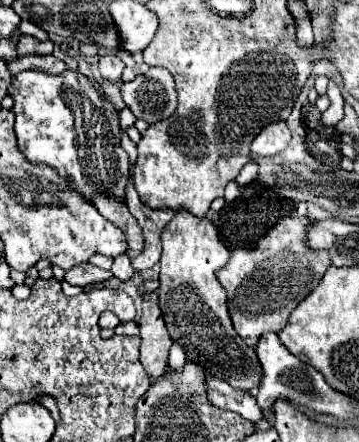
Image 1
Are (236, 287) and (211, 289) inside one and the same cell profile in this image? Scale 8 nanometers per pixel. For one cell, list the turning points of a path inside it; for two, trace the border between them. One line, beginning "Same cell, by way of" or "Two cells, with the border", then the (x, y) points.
Two cells, with the border (230, 250), (228, 263), (216, 272), (216, 276), (219, 283), (225, 288), (229, 315), (235, 331), (237, 331), (245, 345), (255, 350)

